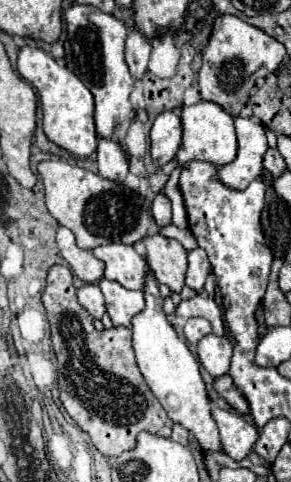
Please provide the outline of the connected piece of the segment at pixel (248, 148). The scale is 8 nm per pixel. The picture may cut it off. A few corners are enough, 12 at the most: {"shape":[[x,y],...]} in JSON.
{"shape":[[255,116],[235,118],[237,158],[217,170],[223,184],[245,190],[261,176],[269,144]]}

